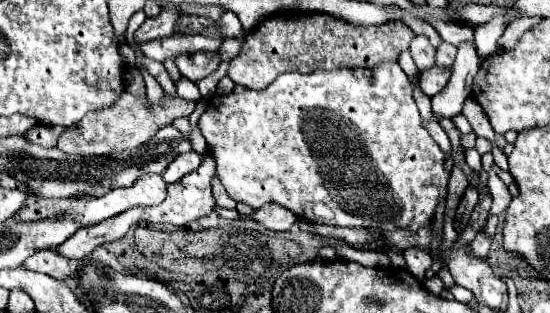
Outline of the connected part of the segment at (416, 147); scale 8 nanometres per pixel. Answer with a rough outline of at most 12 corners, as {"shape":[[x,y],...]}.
{"shape":[[398,62],[212,96],[232,200],[418,230],[450,174]]}

